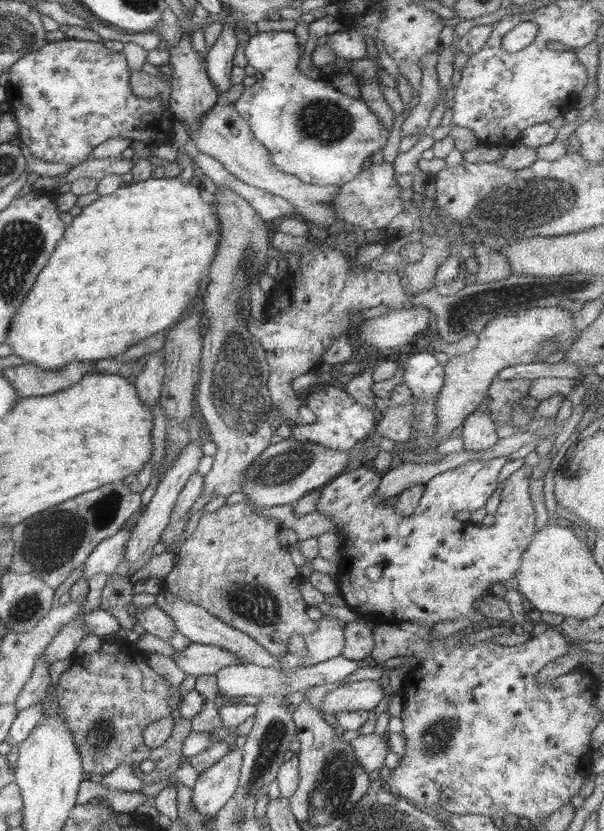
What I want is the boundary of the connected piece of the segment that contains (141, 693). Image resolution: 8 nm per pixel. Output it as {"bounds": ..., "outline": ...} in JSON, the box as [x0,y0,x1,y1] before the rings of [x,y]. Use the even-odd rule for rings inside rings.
{"bounds":[56,651,191,784],"outline":[[[96,651],[88,655],[75,655],[72,664],[62,673],[56,689],[59,707],[57,710],[66,726],[72,731],[77,751],[82,757],[82,768],[90,774],[110,774],[118,765],[127,764],[133,768],[133,773],[144,784],[152,784],[166,779],[176,772],[180,766],[180,757],[184,739],[191,732],[188,719],[177,714],[183,695],[178,687],[173,687],[168,680],[160,676],[144,660],[134,660],[124,656],[124,653],[109,655]],[[174,715],[175,726],[170,738],[160,748],[150,748],[145,745],[143,732],[146,727],[165,716]],[[143,760],[153,760],[156,768],[151,773],[142,772],[139,764]]]}

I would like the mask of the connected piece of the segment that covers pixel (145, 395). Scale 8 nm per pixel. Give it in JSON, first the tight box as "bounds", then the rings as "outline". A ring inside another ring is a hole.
{"bounds":[134,350,165,410],"outline":[[[162,350],[150,352],[146,359],[146,365],[141,374],[138,374],[134,387],[139,399],[149,410],[153,410],[159,402],[165,380],[164,354]]]}

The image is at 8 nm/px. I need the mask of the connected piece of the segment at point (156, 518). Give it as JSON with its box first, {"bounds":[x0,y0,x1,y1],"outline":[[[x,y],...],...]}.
{"bounds":[123,442,204,576],"outline":[[[190,442],[182,449],[176,462],[172,464],[169,471],[161,477],[154,496],[152,496],[148,505],[146,505],[146,510],[142,512],[141,517],[137,519],[133,526],[123,558],[123,561],[127,560],[127,562],[129,562],[130,576],[138,572],[138,570],[140,570],[142,566],[144,566],[150,558],[155,555],[152,552],[152,547],[155,544],[158,544],[159,537],[169,525],[175,502],[179,497],[182,487],[186,484],[188,477],[197,470],[200,460],[204,457],[202,445],[203,443],[196,445]]]}

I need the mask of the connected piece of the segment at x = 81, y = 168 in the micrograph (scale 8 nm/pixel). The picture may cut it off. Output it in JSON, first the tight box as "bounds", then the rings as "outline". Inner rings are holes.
{"bounds":[58,158,135,185],"outline":[[[88,158],[80,164],[74,165],[65,173],[58,175],[59,185],[71,184],[76,178],[93,178],[99,181],[108,175],[123,175],[126,178],[134,165],[135,158]]]}

